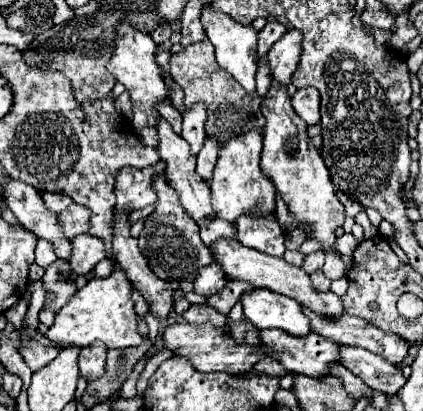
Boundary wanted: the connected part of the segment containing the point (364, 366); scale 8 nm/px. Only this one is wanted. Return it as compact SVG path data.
M339 346L339 360L345 368L349 368L355 376L359 376L367 386L377 388L385 394L395 394L401 384L405 384L405 378L397 366L387 362L385 358L355 346Z

